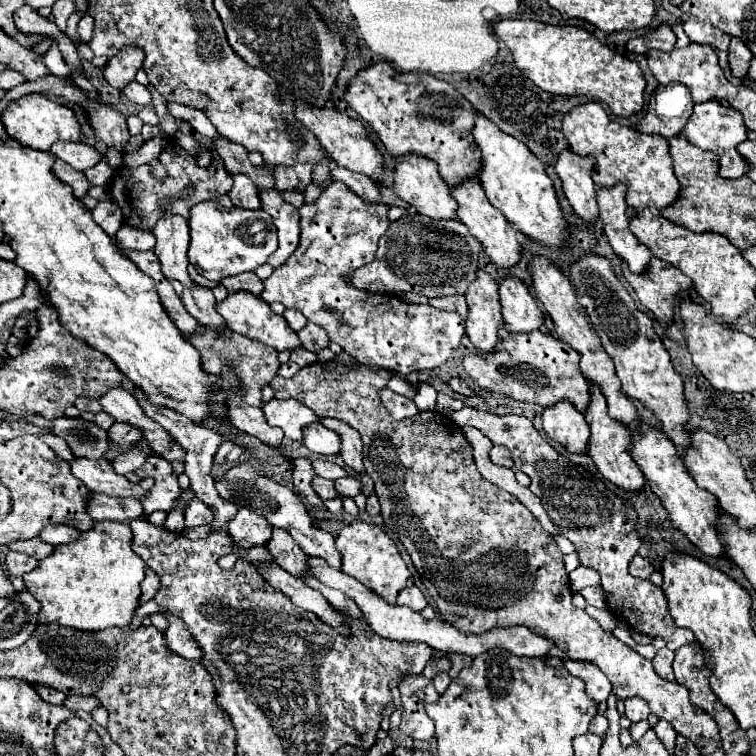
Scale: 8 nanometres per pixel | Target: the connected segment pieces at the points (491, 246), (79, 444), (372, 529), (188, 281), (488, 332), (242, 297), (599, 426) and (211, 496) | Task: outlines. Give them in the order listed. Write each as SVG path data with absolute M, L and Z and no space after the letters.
M477 179L463 181L463 183L459 183L457 187L451 189L451 195L459 203L457 219L463 221L469 227L469 231L473 233L473 237L477 237L483 243L483 249L489 255L489 259L497 267L505 267L505 269L515 267L519 263L519 259L521 259L521 245L517 241L517 227L511 227L509 221L487 201L481 183Z
M39 415L31 417L31 421L37 427L49 429L53 435L59 435L67 441L67 445L73 449L75 457L87 457L87 459L105 459L105 453L109 449L109 439L107 431L97 427L93 421L85 421L81 417L69 419L69 417L59 417L59 419L43 419Z
M355 521L355 523L345 525L335 539L335 547L341 553L341 561L343 561L341 571L355 577L359 583L369 587L371 591L375 591L389 605L395 605L397 593L401 589L413 585L413 575L407 569L403 557L399 555L395 541L381 527L373 523Z
M165 215L153 229L157 239L153 253L161 261L161 271L167 279L177 279L183 287L193 287L195 281L187 273L189 223L179 215Z
M477 271L477 279L469 285L465 297L469 305L467 337L479 351L489 353L497 343L497 329L503 321L497 283L485 271Z
M245 291L231 293L223 303L217 305L217 311L223 315L223 319L229 325L229 329L237 331L239 335L245 335L249 339L261 341L263 345L273 347L277 351L285 351L285 349L293 351L293 349L301 347L301 341L299 341L297 333L287 325L285 317L283 315L275 315L265 301L261 301L259 297L253 297L253 295L245 293Z
M591 385L591 405L589 405L587 413L585 413L585 419L587 419L589 427L591 427L591 439L589 439L589 451L587 453L595 461L599 473L607 481L621 487L623 491L641 493L647 481L643 477L641 469L637 467L637 463L631 461L633 459L631 453L629 453L631 451L631 433L629 433L629 429L625 425L617 423L615 419L611 419L607 415L607 401L605 401L603 393L595 385Z
M137 387L137 391L135 391L135 397L137 397L141 409L145 411L145 415L151 417L151 419L155 419L161 427L165 427L165 429L187 449L187 457L185 457L185 475L191 479L191 485L189 485L189 487L195 491L195 497L197 497L197 499L201 499L205 505L209 505L209 507L213 509L211 529L213 529L213 531L227 531L227 523L233 519L233 515L237 515L239 507L233 505L231 501L225 501L225 499L219 497L219 493L217 493L217 489L215 489L215 483L213 483L213 479L211 479L211 475L209 475L209 471L211 471L211 461L213 461L213 457L215 457L215 451L217 451L217 447L219 447L225 439L223 439L217 431L193 423L191 419L179 415L179 413L173 411L173 409L151 405L151 403L147 401L145 393L143 393L139 387Z

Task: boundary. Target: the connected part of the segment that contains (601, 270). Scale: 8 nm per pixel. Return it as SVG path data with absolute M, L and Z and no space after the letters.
M589 255L581 263L575 263L571 267L571 283L575 287L577 301L585 307L597 335L601 337L603 349L615 363L617 377L621 379L621 391L653 411L661 421L661 431L667 433L677 447L687 449L691 443L691 433L687 429L689 409L683 395L683 379L673 369L669 353L653 329L651 317L637 311L635 301L615 277L611 261L605 257Z

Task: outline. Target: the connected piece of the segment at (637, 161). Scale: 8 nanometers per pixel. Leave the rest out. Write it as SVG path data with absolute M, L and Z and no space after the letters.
M587 101L573 107L573 111L563 115L563 133L569 141L569 147L579 155L595 157L593 181L601 187L613 187L615 183L627 185L627 205L635 211L645 207L655 207L661 211L671 205L679 195L679 181L673 173L669 145L665 137L645 135L637 129L623 127L611 121L597 101Z

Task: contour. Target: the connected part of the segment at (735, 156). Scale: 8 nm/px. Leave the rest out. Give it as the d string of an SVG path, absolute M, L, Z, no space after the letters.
M709 99L705 103L695 103L693 105L693 115L689 117L685 129L683 129L683 137L691 143L691 145L697 145L699 149L705 149L705 151L713 151L717 153L719 157L719 175L721 177L727 177L727 179L737 179L737 177L743 177L749 169L747 161L737 153L737 145L741 141L747 139L747 127L743 123L743 117L741 113L737 113L735 109L731 107L723 107L719 101L715 99Z

